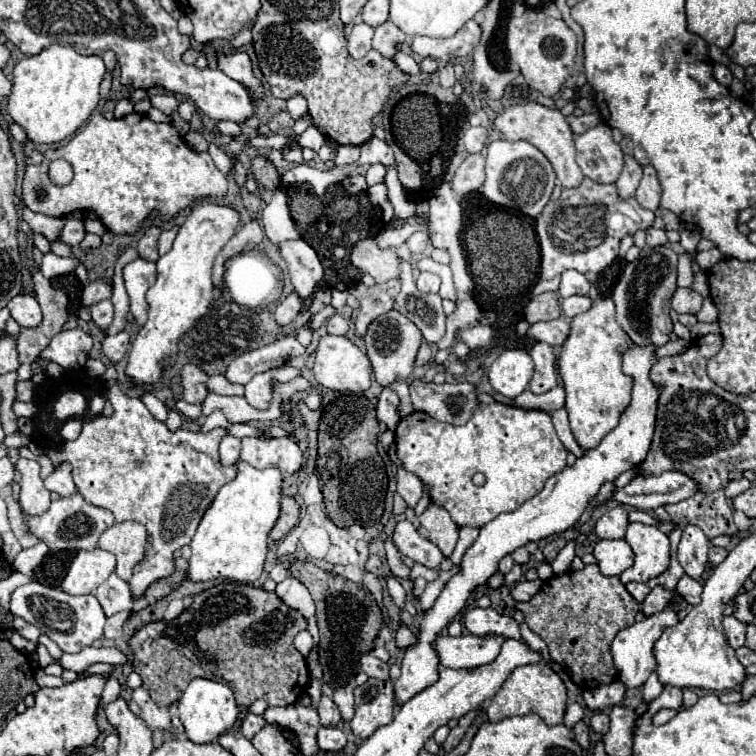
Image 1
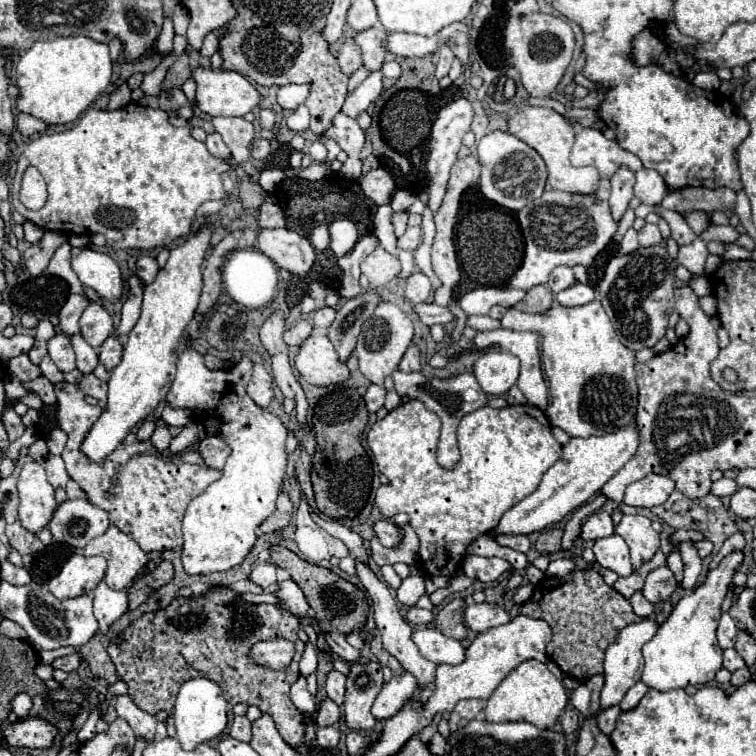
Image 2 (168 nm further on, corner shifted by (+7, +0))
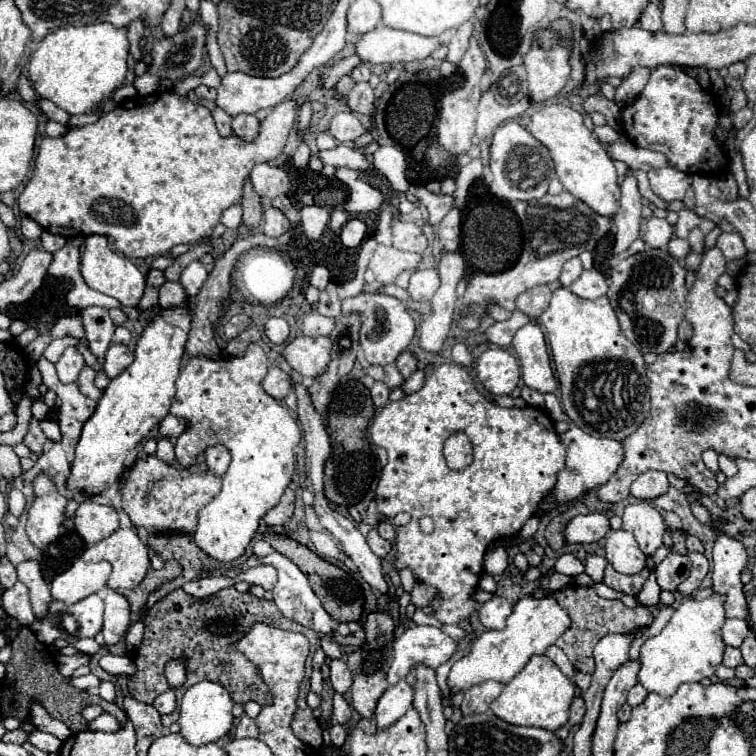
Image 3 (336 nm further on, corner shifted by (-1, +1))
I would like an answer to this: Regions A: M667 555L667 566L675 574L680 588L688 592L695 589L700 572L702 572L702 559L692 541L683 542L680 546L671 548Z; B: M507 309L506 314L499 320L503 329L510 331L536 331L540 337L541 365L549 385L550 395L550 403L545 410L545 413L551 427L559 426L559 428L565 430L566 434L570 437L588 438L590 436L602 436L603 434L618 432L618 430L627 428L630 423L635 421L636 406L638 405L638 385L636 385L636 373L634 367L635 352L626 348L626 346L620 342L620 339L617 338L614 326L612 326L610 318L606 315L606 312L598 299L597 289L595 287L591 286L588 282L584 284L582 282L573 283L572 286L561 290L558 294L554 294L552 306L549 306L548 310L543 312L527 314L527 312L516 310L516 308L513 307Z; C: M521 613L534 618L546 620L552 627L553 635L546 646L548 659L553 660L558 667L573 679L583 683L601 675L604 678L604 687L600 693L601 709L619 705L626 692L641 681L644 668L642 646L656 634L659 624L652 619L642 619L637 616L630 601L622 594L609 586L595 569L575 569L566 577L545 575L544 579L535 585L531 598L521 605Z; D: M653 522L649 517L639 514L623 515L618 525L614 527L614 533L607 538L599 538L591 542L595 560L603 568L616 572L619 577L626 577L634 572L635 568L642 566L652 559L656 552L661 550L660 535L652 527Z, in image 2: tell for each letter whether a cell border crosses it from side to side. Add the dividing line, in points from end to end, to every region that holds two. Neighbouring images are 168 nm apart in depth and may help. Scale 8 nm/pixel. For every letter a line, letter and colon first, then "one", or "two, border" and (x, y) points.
A: two, border (679, 546), (678, 549), (682, 561), (682, 577), (679, 583)
B: two, border (597, 298), (582, 305), (572, 306), (563, 305), (554, 300)
C: two, border (643, 620), (628, 623), (604, 651), (602, 675)
D: two, border (615, 533), (628, 546), (631, 566), (634, 569)

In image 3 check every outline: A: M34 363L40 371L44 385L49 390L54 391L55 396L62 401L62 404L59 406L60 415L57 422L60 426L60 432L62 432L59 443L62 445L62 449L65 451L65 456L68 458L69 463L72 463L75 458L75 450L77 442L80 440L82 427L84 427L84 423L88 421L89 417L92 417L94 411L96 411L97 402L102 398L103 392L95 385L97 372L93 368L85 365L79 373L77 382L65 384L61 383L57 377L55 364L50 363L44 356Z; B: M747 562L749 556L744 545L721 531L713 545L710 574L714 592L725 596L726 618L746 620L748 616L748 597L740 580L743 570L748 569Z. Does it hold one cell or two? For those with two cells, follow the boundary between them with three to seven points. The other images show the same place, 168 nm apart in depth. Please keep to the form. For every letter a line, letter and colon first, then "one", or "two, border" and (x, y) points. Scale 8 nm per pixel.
A: two, border (77, 382), (78, 388), (96, 402)
B: one

